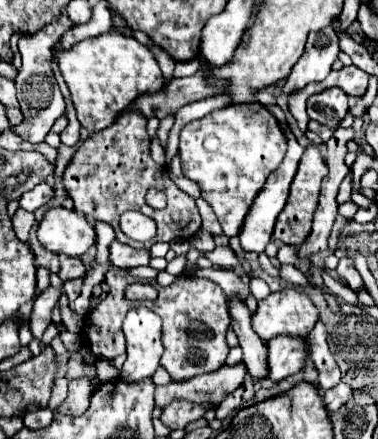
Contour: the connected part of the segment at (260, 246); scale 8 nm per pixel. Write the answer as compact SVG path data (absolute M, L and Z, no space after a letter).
M282 125L282 129L286 131L286 137L288 137L288 153L286 153L286 159L282 161L282 165L266 179L262 191L258 193L258 197L254 199L246 219L244 219L244 225L240 229L240 243L242 243L242 249L244 251L254 251L254 253L264 253L266 245L270 243L272 239L272 233L274 233L274 223L280 215L280 211L284 209L286 205L286 197L288 197L288 189L290 189L290 181L294 179L294 173L296 173L296 167L298 167L298 161L304 153L304 147L294 139L294 135L290 133L290 129L286 125Z

